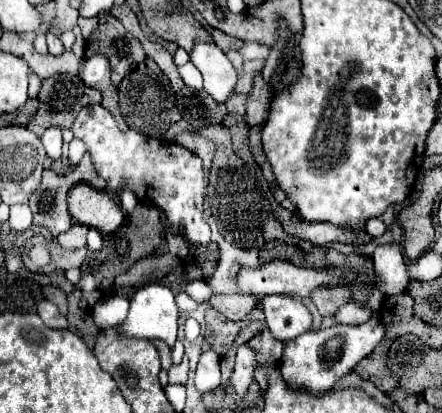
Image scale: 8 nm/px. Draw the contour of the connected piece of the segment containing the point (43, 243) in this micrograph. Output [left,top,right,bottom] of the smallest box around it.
[24,236,88,272]

